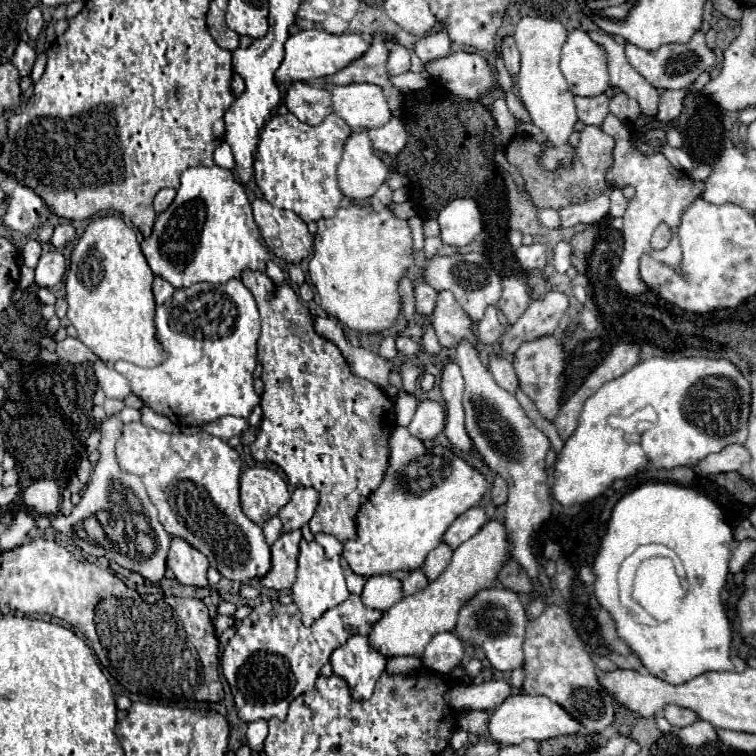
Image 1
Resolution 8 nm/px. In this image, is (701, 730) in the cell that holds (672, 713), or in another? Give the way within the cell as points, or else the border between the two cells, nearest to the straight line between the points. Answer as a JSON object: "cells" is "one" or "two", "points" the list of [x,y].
{"cells":"two","points":[[677,730],[680,730],[681,728],[686,728],[687,726],[691,726],[691,724],[694,724],[695,722],[697,722],[697,720],[700,719]]}

